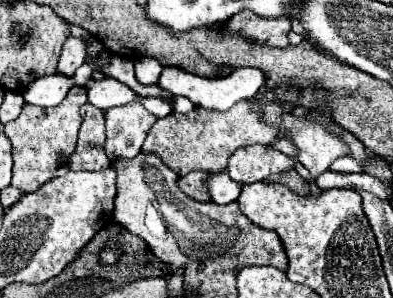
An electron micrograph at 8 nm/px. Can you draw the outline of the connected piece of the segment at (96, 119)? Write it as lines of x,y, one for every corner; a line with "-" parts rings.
85,103
81,107
83,125
79,131
79,143
75,153
71,155
69,169
73,171
103,171
111,165
109,157
105,157
101,143
105,141
105,119
103,111

